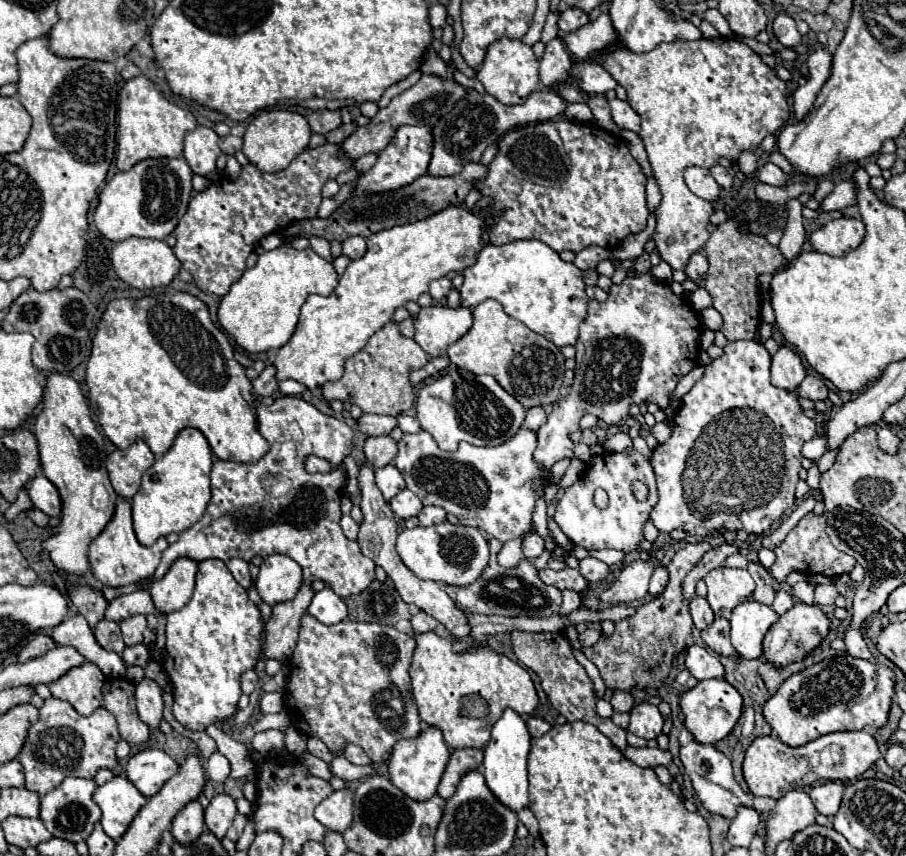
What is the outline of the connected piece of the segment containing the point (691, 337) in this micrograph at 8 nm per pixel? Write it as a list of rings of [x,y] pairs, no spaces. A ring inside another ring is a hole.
[[[650,273],[638,277],[626,277],[622,285],[612,285],[608,291],[608,299],[604,303],[590,301],[588,315],[580,325],[580,335],[576,343],[576,369],[574,369],[574,385],[566,399],[554,403],[548,421],[538,429],[538,447],[534,451],[534,461],[542,469],[542,479],[546,479],[546,471],[560,459],[572,459],[574,449],[570,441],[570,433],[578,431],[578,423],[582,415],[592,413],[600,417],[606,425],[620,425],[628,417],[628,407],[632,403],[656,403],[660,409],[668,407],[668,397],[674,391],[676,383],[690,373],[690,369],[698,363],[698,339],[702,335],[698,313],[684,303],[682,297],[676,297],[668,285],[658,283]]]

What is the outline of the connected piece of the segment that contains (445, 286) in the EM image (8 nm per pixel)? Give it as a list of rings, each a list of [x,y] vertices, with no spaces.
[[[440,277],[430,283],[430,295],[434,301],[444,301],[444,297],[448,295],[450,289],[452,289],[452,283],[448,277]]]

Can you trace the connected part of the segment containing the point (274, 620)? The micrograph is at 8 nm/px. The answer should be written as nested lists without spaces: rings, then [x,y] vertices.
[[[302,585],[292,601],[274,605],[270,619],[264,623],[264,659],[278,659],[284,663],[292,657],[292,651],[298,641],[300,619],[306,613],[312,597],[314,591],[308,585]]]

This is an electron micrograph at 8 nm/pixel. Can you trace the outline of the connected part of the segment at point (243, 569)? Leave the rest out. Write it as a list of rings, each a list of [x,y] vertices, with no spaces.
[[[232,559],[232,561],[228,561],[228,569],[230,569],[230,573],[234,575],[234,579],[236,579],[244,589],[250,589],[250,587],[254,585],[254,581],[252,581],[252,577],[250,577],[250,573],[248,573],[248,563],[246,563],[246,561],[242,561],[242,559]]]

